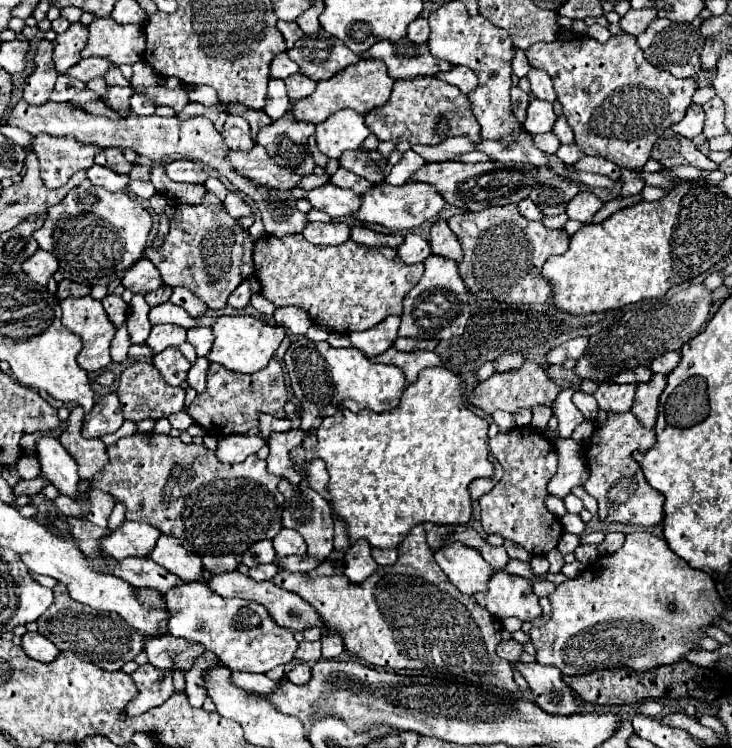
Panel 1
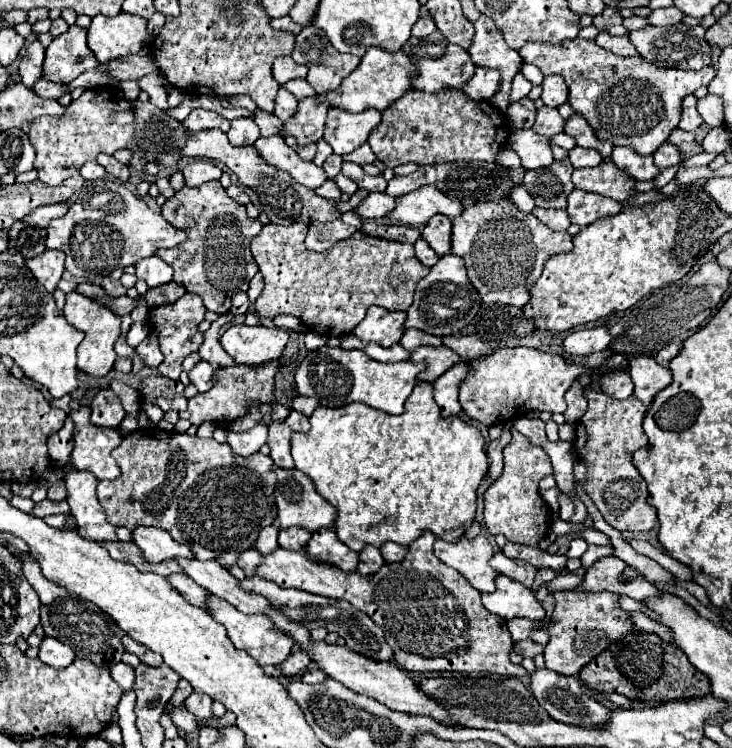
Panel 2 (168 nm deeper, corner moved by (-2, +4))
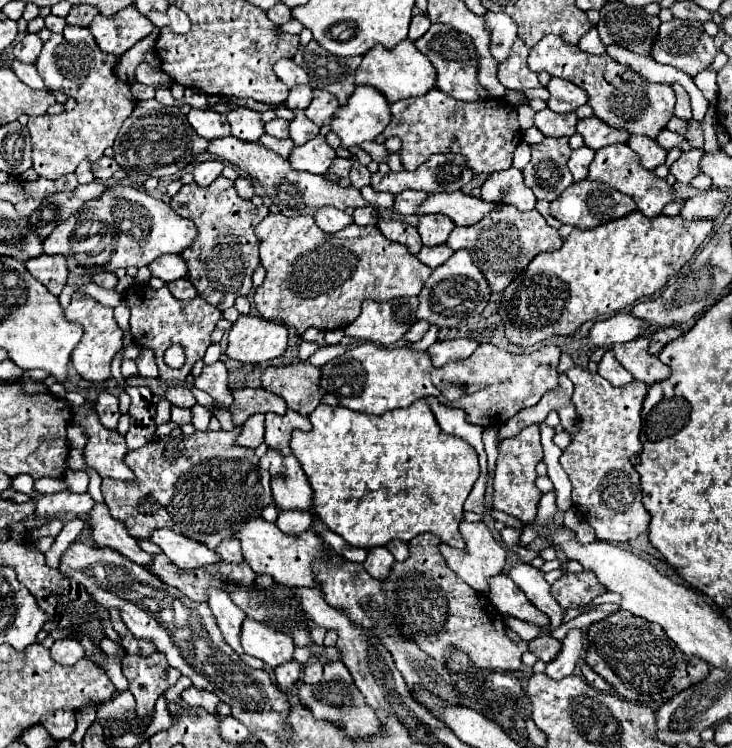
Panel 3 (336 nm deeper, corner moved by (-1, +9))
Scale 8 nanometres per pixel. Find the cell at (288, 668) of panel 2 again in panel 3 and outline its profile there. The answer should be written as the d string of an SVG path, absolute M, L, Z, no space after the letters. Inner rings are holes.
M298 661L284 663L282 667L276 667L274 675L276 675L276 685L278 685L278 689L288 697L288 703L290 703L290 705L296 705L296 703L298 703L298 697L292 693L292 689L294 689L294 687L298 685L298 681L300 681L302 665L300 665Z

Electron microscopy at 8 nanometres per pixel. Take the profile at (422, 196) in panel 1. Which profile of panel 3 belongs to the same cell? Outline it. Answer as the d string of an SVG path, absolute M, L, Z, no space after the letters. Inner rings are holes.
M462 191L454 193L430 193L426 203L422 203L422 209L418 209L418 215L424 213L440 213L450 217L456 225L476 225L480 219L484 219L488 213L496 211L494 203L486 203L482 199L464 195Z

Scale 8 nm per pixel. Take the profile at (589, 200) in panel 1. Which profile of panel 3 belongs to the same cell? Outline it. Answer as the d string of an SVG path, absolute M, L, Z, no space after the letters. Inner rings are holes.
M584 179L582 183L572 183L556 201L550 203L552 217L556 217L560 223L568 223L578 229L594 229L602 223L620 219L632 211L636 211L636 203L632 197L616 191L614 187L610 187L606 183L598 183L598 181L590 181L590 179Z

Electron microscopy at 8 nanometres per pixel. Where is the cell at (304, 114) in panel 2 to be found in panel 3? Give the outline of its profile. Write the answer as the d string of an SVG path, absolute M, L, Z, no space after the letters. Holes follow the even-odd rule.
M316 89L312 103L304 113L306 113L306 117L310 121L314 121L314 123L318 123L322 127L322 125L330 125L330 121L334 119L338 107L340 107L340 103L334 99L334 95Z

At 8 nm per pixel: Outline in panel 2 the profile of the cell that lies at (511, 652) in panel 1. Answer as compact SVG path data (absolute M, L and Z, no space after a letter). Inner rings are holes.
M521 640L521 642L515 642L513 652L521 654L523 658L527 658L527 656L533 658L533 656L537 656L537 654L543 652L543 646L541 644L535 644L533 640Z

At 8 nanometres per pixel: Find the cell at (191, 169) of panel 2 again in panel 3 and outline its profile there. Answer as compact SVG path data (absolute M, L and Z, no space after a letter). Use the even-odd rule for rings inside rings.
M214 159L214 161L204 161L204 163L198 163L194 167L194 179L200 187L208 187L210 183L216 181L216 177L222 175L222 169L224 169L224 163Z

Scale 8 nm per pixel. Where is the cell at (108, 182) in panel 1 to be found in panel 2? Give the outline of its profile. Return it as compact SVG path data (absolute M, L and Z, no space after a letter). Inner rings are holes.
M87 162L81 166L81 176L85 180L99 180L99 178L105 178L107 176L107 170L101 166L101 164L95 164L95 162Z

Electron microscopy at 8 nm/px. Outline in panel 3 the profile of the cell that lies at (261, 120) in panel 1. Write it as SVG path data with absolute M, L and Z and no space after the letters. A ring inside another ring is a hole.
M272 119L266 123L266 133L278 139L288 139L288 121L286 119Z

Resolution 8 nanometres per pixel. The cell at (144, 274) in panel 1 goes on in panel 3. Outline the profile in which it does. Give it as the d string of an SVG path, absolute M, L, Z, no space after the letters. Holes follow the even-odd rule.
M162 255L154 263L150 263L148 269L152 271L154 277L160 277L166 283L182 279L188 275L186 261L180 255Z

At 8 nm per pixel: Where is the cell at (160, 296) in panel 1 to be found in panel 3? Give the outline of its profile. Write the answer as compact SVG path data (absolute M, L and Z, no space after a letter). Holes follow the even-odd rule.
M184 277L184 279L178 279L178 281L172 281L172 283L168 283L168 287L170 287L170 291L172 291L172 295L176 297L176 299L182 299L182 301L188 301L188 299L194 299L196 295L198 295L198 291L194 289L194 285Z

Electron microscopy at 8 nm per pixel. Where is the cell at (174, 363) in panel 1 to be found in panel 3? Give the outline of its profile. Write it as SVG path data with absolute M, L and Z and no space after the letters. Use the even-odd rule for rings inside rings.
M134 283L126 293L124 293L124 299L128 301L128 307L130 307L130 331L132 331L132 339L136 345L140 347L148 347L154 351L156 355L156 365L160 369L160 379L164 381L170 381L170 383L180 383L184 381L194 363L200 361L206 353L206 349L210 347L210 335L216 327L216 323L220 321L222 313L212 307L210 303L206 303L202 297L196 297L192 301L186 301L182 303L180 299L174 299L170 289L164 285L160 289L152 289L148 283L146 285L138 285ZM170 345L182 345L186 349L186 365L182 369L172 369L164 363L164 351L170 347Z

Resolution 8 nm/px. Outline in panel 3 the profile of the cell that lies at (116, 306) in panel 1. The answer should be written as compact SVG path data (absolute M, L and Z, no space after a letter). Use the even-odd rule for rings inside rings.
M96 273L92 275L92 283L104 287L104 289L114 289L118 283L118 277L114 273Z

